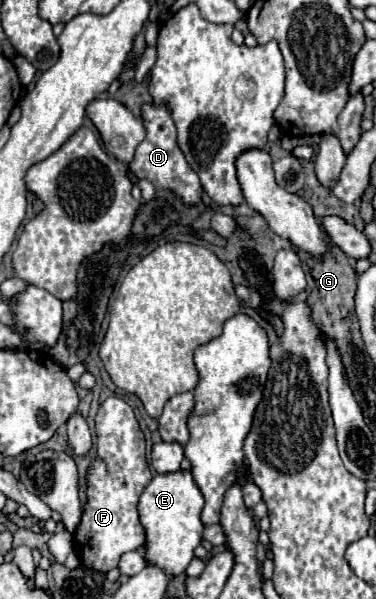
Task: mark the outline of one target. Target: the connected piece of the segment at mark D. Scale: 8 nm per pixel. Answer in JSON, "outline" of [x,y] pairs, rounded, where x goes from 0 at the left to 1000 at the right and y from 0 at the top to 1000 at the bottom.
{"outline":[[[380,174],[375,200],[386,210],[386,234],[364,244],[354,267],[338,274],[364,297],[396,301],[412,317],[455,317],[497,344],[529,341],[529,297],[497,274],[487,254],[471,244],[471,214],[455,200],[444,174]]]}

